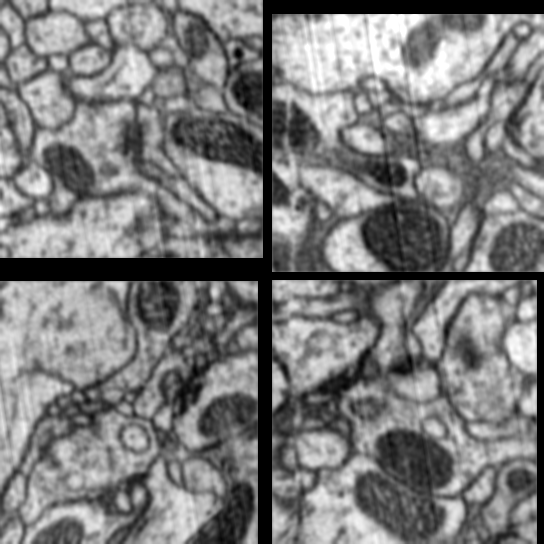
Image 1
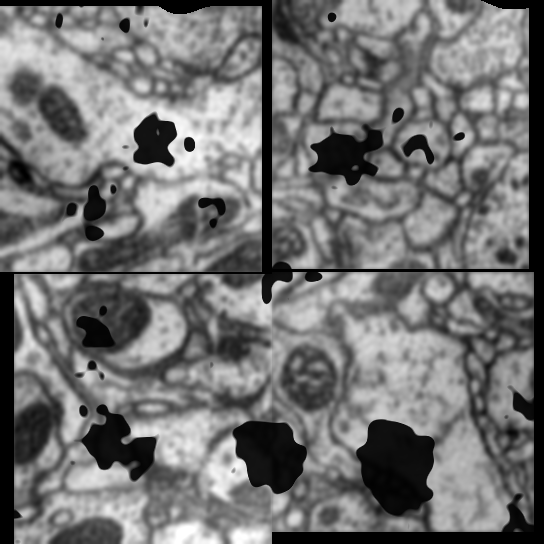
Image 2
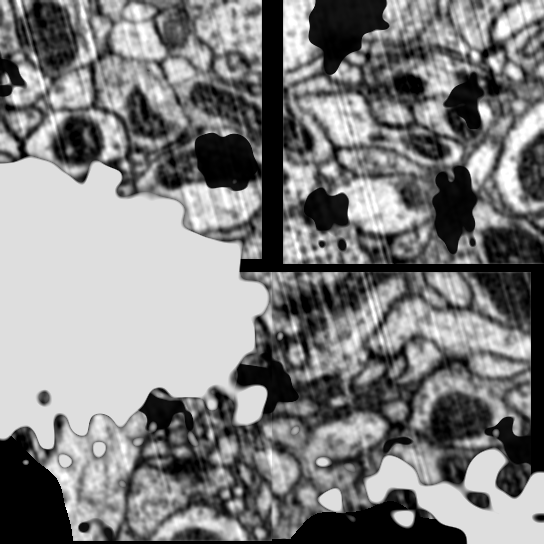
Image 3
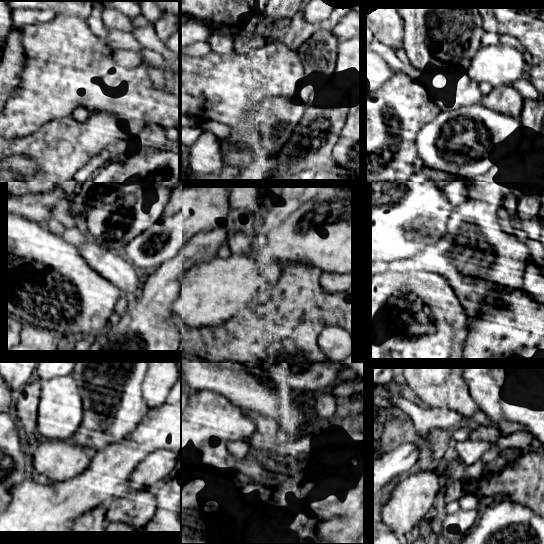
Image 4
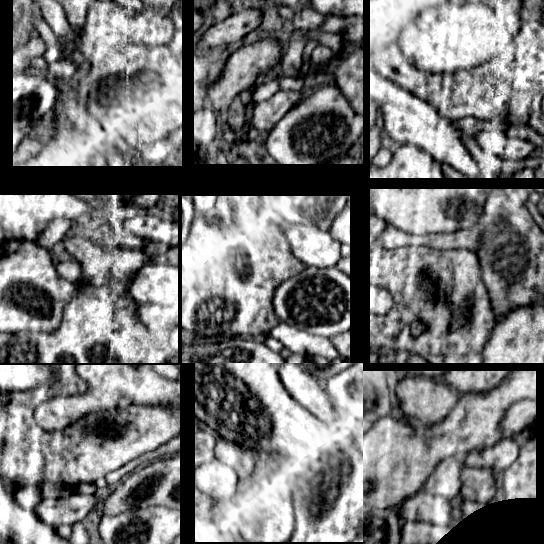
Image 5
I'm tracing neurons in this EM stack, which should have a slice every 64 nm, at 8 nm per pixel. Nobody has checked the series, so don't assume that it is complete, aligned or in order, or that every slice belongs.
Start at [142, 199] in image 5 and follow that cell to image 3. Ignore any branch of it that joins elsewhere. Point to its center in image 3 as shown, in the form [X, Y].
[296, 356]

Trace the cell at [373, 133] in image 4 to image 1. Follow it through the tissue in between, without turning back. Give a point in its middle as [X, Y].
[145, 26]

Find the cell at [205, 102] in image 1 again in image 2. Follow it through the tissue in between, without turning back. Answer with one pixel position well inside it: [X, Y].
[256, 224]

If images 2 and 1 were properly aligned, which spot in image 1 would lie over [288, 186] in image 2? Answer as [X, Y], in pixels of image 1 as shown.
[184, 77]

